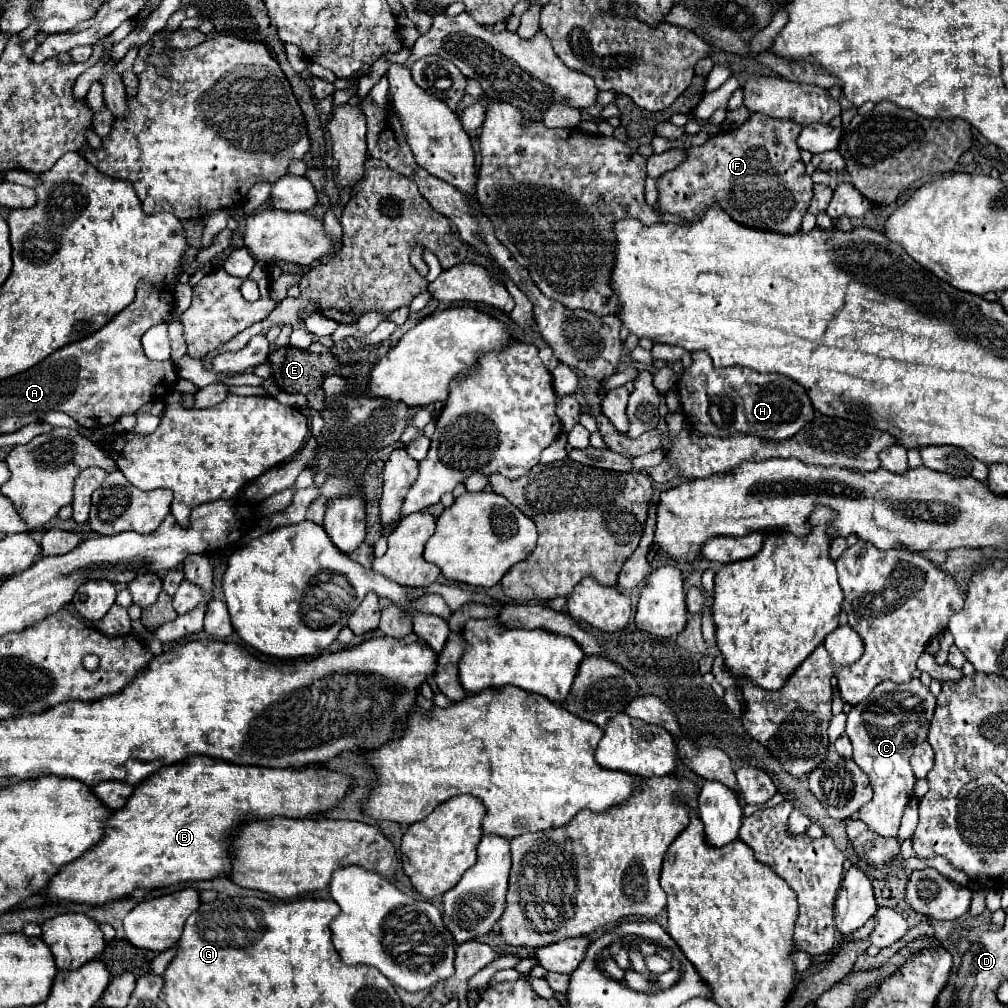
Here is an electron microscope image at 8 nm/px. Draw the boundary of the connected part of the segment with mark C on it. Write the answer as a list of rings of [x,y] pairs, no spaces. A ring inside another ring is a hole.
[[[914,678],[912,682],[904,682],[904,684],[896,684],[892,680],[886,680],[886,682],[878,684],[874,688],[874,692],[866,700],[862,700],[862,704],[852,706],[852,710],[848,712],[846,734],[848,734],[848,738],[852,740],[852,746],[854,746],[854,762],[868,774],[870,784],[874,788],[874,798],[860,810],[860,820],[872,832],[878,832],[884,838],[892,838],[892,836],[898,834],[902,812],[914,796],[916,776],[910,768],[910,756],[912,756],[916,744],[922,744],[926,740],[934,708],[936,708],[936,698],[932,696],[930,688],[926,688],[918,678]]]

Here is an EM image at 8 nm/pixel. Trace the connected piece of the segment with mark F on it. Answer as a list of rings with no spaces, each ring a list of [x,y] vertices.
[[[754,112],[742,126],[720,132],[706,144],[690,148],[688,160],[682,166],[658,178],[660,212],[672,212],[686,218],[688,222],[696,222],[712,204],[718,204],[732,220],[742,226],[778,234],[796,234],[800,230],[804,214],[808,212],[814,184],[806,174],[804,162],[800,160],[800,150],[796,146],[800,130],[802,126],[794,120],[776,120],[766,116],[764,112]]]

